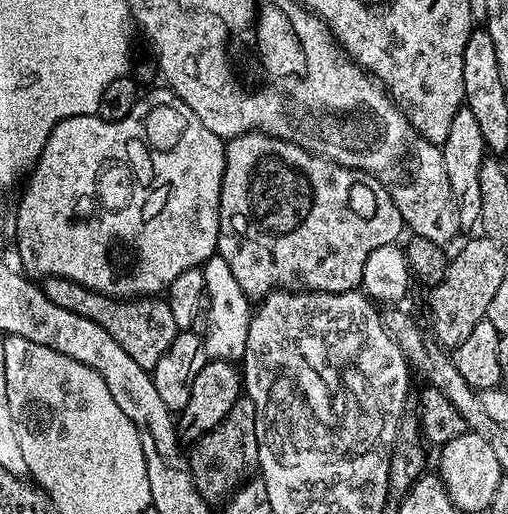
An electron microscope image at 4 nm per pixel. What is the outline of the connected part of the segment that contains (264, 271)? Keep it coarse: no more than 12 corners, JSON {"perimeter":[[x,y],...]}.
{"perimeter":[[225,141],[217,255],[251,298],[353,292],[404,232],[376,179]]}

